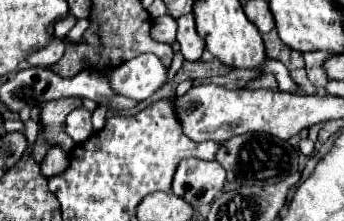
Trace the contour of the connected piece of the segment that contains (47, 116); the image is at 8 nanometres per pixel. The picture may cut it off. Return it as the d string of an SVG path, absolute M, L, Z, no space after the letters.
M61 98L61 100L49 100L41 106L41 122L45 128L45 138L53 144L59 144L65 152L69 152L75 142L63 132L65 116L73 112L75 108L83 106L81 98Z

